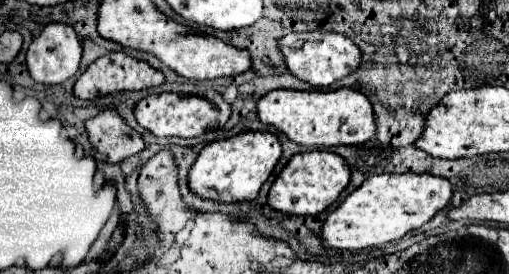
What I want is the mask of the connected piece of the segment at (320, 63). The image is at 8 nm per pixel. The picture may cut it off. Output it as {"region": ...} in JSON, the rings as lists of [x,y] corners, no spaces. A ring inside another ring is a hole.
{"region":[[[311,31],[311,33],[289,33],[279,39],[279,49],[285,57],[287,69],[299,77],[301,81],[309,83],[311,87],[329,87],[337,79],[357,71],[361,51],[341,33],[327,33],[327,31]]]}

